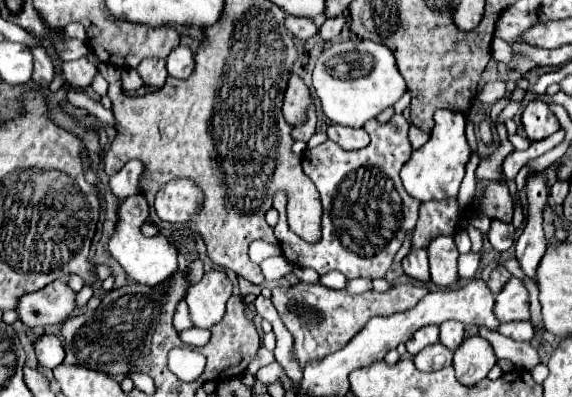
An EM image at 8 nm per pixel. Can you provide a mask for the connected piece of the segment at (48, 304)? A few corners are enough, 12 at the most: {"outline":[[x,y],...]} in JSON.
{"outline":[[63,281],[27,293],[17,303],[27,327],[63,323],[75,293]]}

